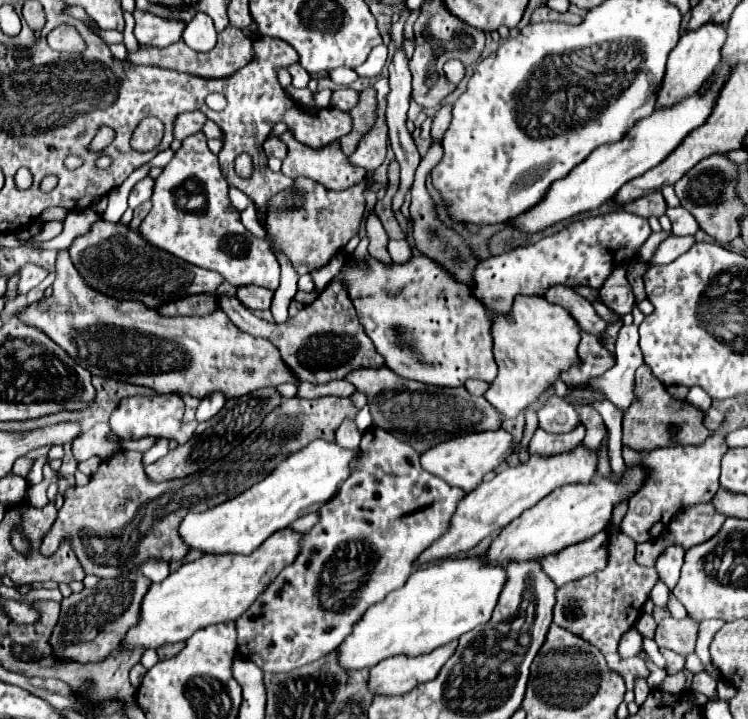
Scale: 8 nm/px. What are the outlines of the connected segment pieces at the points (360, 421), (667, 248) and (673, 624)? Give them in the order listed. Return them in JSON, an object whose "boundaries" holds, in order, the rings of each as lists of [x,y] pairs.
{"boundaries":[[[[365,406],[361,410],[359,410],[358,414],[355,417],[355,423],[358,430],[362,434],[372,426],[373,420],[368,406]]],[[[671,234],[669,238],[665,238],[657,246],[657,252],[653,254],[653,260],[649,262],[649,266],[653,266],[653,264],[669,264],[669,262],[673,262],[673,258],[681,256],[683,252],[687,252],[693,244],[695,244],[695,238],[693,236],[677,238],[677,236]]],[[[671,616],[663,618],[657,634],[655,634],[655,642],[657,646],[669,648],[681,656],[689,656],[695,650],[695,642],[697,642],[697,622],[687,616],[685,620],[675,620]]]]}

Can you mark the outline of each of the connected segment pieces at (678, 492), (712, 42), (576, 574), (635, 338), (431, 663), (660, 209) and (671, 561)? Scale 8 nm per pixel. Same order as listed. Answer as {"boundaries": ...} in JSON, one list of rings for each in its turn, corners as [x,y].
{"boundaries":[[[[715,432],[699,446],[667,446],[657,448],[647,454],[635,452],[631,448],[623,448],[625,462],[643,464],[651,470],[643,488],[629,500],[629,510],[621,522],[621,532],[631,536],[635,542],[649,542],[666,532],[673,516],[685,508],[700,503],[711,502],[715,492],[719,490],[719,470],[721,458],[727,452],[725,436]]],[[[711,22],[711,24],[703,24],[701,28],[697,28],[693,32],[683,34],[679,44],[675,46],[675,50],[669,54],[667,74],[665,74],[663,86],[661,86],[659,94],[657,94],[657,108],[671,106],[677,100],[697,92],[701,88],[701,84],[707,80],[705,76],[709,76],[721,64],[721,48],[723,48],[723,44],[725,44],[725,24]]],[[[603,530],[589,540],[571,544],[569,548],[563,548],[557,554],[545,556],[541,560],[543,570],[557,586],[599,572],[607,564],[607,542],[609,532]]],[[[635,324],[621,326],[615,342],[615,358],[617,358],[615,366],[607,370],[603,376],[599,376],[597,380],[593,378],[587,388],[603,392],[607,400],[611,400],[615,406],[625,410],[635,398],[633,374],[643,364],[643,356],[639,350],[639,334]]],[[[457,640],[421,656],[393,656],[371,668],[369,688],[375,694],[405,694],[421,682],[433,680],[453,656]]],[[[661,190],[657,192],[651,192],[647,196],[641,196],[629,204],[623,206],[623,210],[631,212],[631,214],[639,214],[643,218],[649,218],[649,216],[663,216],[665,210],[667,210],[667,204],[665,204],[665,198],[661,194]]],[[[671,546],[659,556],[659,560],[655,564],[659,580],[669,590],[673,590],[677,580],[679,580],[679,572],[681,572],[681,566],[683,566],[683,556],[685,556],[685,550],[681,546]]]]}

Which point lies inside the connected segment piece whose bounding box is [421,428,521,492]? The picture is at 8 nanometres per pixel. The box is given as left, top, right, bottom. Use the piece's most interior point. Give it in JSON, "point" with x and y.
{"point":[463,461]}

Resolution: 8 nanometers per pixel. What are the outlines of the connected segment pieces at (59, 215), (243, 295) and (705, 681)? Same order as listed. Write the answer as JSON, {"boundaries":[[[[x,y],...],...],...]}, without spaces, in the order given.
{"boundaries":[[[[50,207],[45,209],[39,219],[44,223],[53,221],[53,220],[64,220],[67,216],[67,211],[61,207]]],[[[255,284],[237,288],[237,296],[251,310],[267,310],[271,300],[273,300],[273,292],[269,292],[267,288],[255,286]]],[[[699,672],[693,676],[693,690],[701,692],[705,696],[715,696],[717,694],[717,680],[707,672]]]]}

